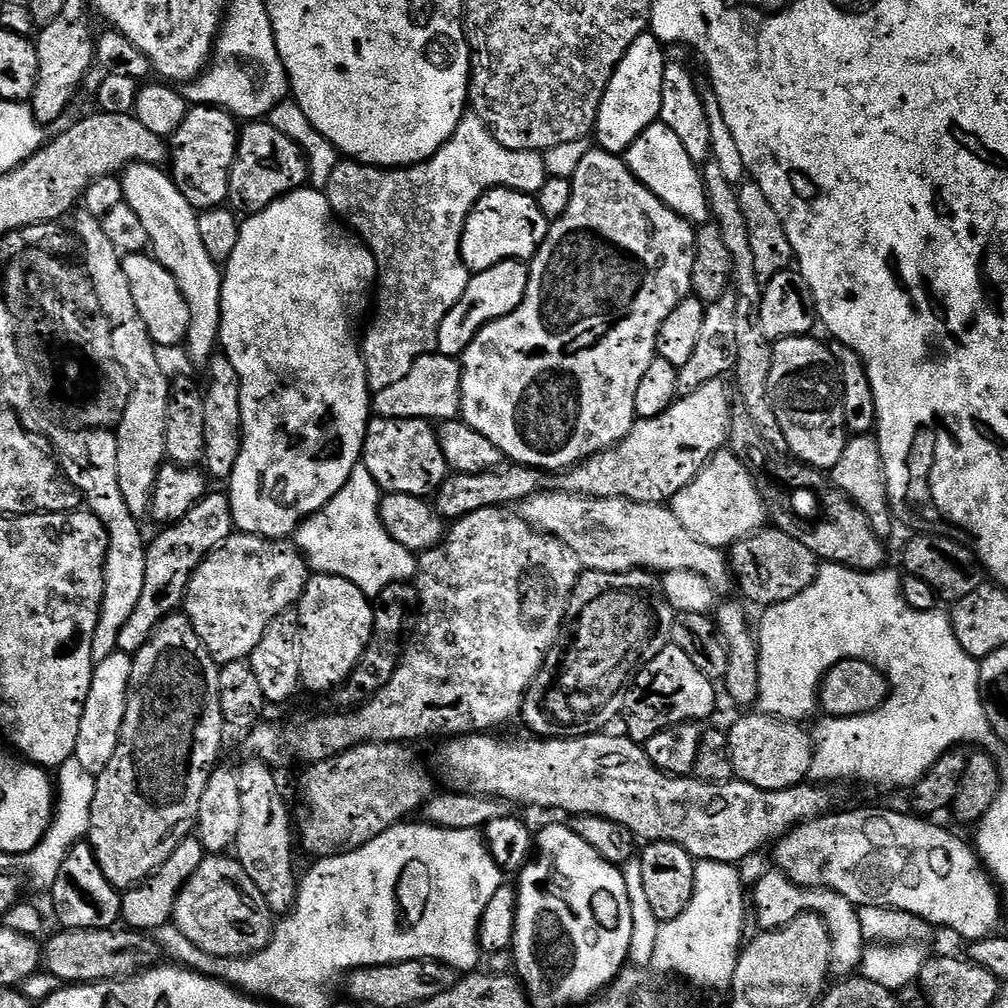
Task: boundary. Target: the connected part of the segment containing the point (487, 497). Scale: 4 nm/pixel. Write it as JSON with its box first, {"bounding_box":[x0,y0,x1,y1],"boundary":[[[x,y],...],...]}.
{"bounding_box":[434,379,733,522],"boundary":[[[723,379],[706,382],[698,390],[681,395],[662,414],[645,420],[637,419],[635,426],[613,448],[605,452],[595,452],[580,463],[559,472],[545,472],[543,468],[531,468],[525,464],[505,463],[492,472],[482,474],[462,474],[457,472],[434,493],[434,509],[444,522],[455,522],[466,514],[477,512],[483,508],[499,508],[514,506],[520,501],[530,498],[539,492],[565,492],[571,496],[589,496],[590,498],[618,498],[633,500],[639,504],[667,505],[687,484],[706,467],[714,453],[721,451],[728,442],[728,427],[732,421],[733,397],[728,397],[728,388]]]}

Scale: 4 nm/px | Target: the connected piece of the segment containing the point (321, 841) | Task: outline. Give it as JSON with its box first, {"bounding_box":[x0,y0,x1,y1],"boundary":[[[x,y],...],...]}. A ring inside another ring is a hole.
{"bounding_box":[298,744,434,858],"boundary":[[[359,744],[345,752],[339,752],[336,756],[327,756],[325,760],[317,760],[309,763],[308,768],[304,772],[304,777],[300,780],[300,800],[304,803],[304,809],[301,810],[300,816],[298,812],[298,840],[304,843],[304,848],[308,852],[313,852],[313,857],[323,858],[325,856],[339,856],[341,852],[353,852],[362,846],[366,846],[366,842],[370,842],[374,838],[378,838],[378,834],[382,834],[386,830],[390,830],[394,825],[407,821],[409,818],[421,811],[428,799],[434,794],[432,788],[432,780],[434,784],[434,776],[431,771],[428,772],[420,765],[420,760],[411,752],[411,747],[399,744]]]}

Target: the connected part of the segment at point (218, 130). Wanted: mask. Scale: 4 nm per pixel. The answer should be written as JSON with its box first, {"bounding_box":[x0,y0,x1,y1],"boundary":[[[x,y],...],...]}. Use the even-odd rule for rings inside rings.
{"bounding_box":[170,106,238,208],"boundary":[[[211,106],[189,107],[188,117],[170,137],[170,175],[193,208],[218,208],[227,201],[237,139],[238,124],[231,112]]]}

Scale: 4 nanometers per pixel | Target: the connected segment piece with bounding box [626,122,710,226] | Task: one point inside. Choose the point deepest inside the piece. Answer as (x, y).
(657, 158)

